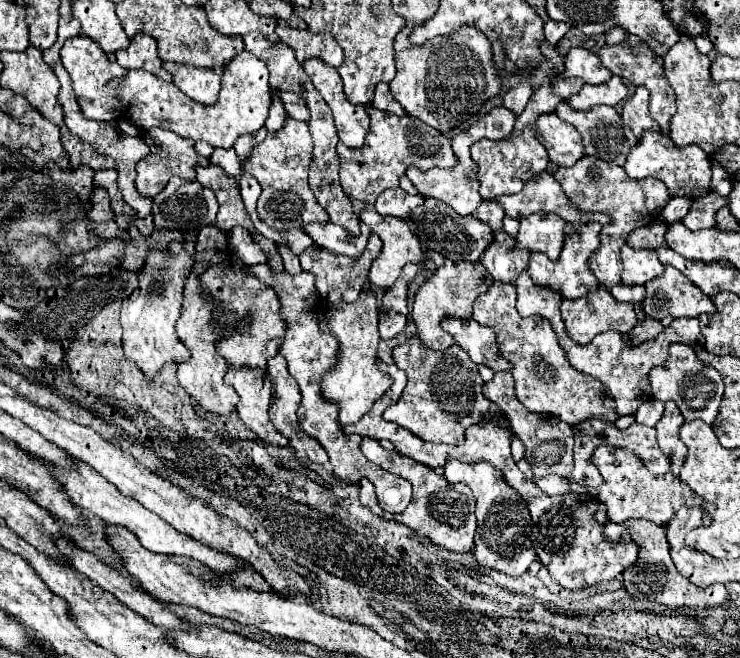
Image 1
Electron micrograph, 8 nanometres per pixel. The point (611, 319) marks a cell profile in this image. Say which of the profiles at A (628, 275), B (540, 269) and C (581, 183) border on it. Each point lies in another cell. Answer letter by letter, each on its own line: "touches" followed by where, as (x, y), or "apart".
A: apart
B: touches (583, 295)
C: touches (614, 296)

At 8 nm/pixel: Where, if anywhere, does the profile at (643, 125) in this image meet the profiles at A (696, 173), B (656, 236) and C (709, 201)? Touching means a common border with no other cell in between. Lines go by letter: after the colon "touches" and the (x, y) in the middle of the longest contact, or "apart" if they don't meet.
A: touches (648, 131)
B: apart
C: apart

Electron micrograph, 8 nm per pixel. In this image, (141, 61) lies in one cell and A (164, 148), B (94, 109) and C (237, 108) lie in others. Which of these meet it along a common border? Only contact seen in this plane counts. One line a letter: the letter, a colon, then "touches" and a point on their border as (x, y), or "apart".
A: apart
B: touches (121, 66)
C: touches (151, 74)

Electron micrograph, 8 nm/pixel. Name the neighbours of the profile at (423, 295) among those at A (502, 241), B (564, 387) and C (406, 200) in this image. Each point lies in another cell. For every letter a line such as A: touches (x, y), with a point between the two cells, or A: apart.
A: touches (487, 271)
B: touches (478, 296)
C: apart

